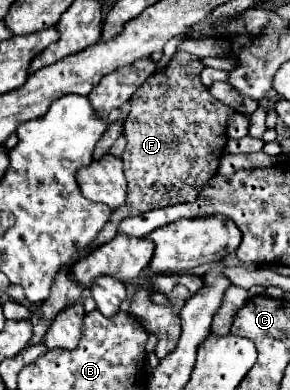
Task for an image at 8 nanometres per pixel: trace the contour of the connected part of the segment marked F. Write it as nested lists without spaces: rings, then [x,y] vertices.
[[[179,51],[171,57],[169,65],[155,71],[131,97],[131,111],[125,121],[127,147],[121,155],[125,177],[127,177],[127,201],[123,207],[115,209],[105,223],[105,227],[95,237],[91,247],[79,251],[55,277],[51,285],[51,295],[37,311],[33,311],[33,339],[31,343],[41,343],[47,327],[53,317],[69,307],[71,303],[81,301],[83,285],[69,277],[69,269],[81,257],[89,255],[99,245],[105,245],[117,235],[119,223],[127,217],[135,217],[159,207],[193,203],[199,197],[201,187],[217,173],[219,161],[227,145],[227,117],[233,113],[231,107],[219,103],[207,87],[201,83],[201,69],[205,65],[197,55]]]

